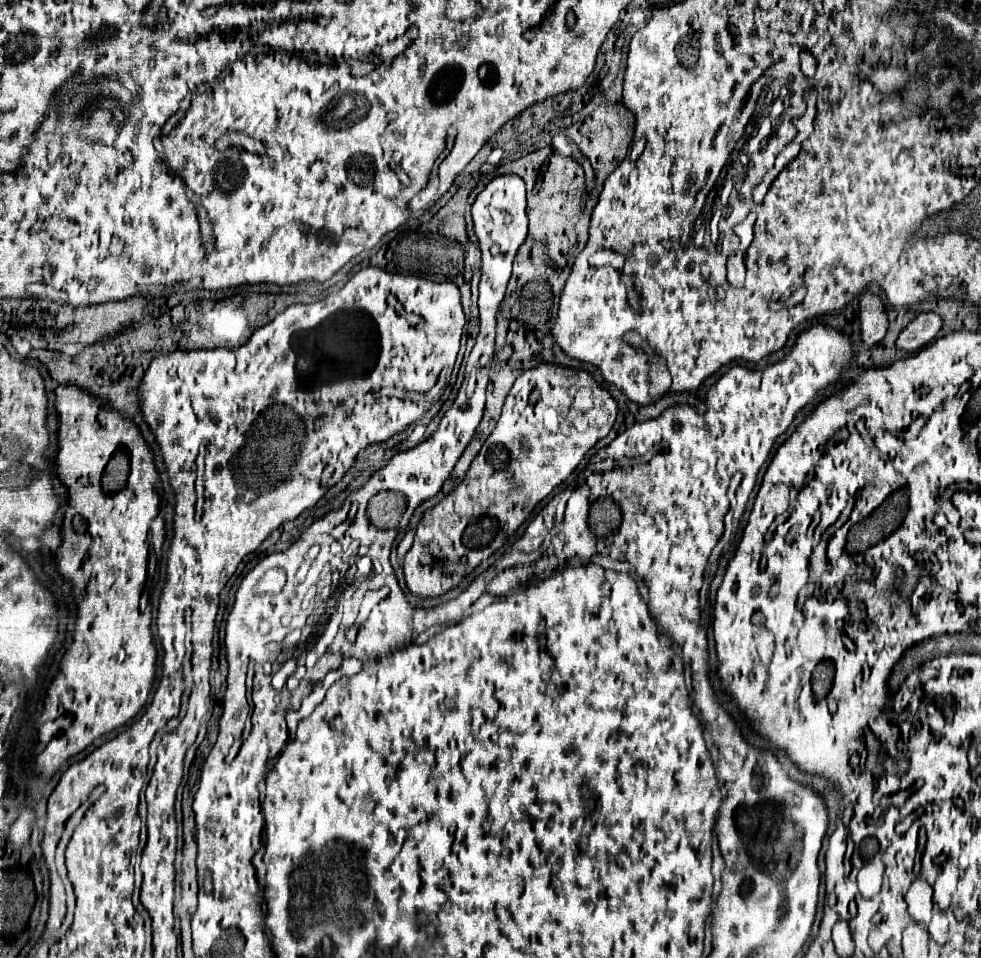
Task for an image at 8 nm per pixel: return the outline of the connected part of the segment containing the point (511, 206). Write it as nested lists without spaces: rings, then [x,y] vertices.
[[[515,174],[493,178],[475,198],[473,208],[473,230],[481,248],[481,276],[479,276],[479,334],[475,346],[483,346],[483,356],[493,356],[495,344],[495,314],[505,296],[505,288],[511,276],[511,264],[527,236],[527,214],[525,214],[525,182]]]

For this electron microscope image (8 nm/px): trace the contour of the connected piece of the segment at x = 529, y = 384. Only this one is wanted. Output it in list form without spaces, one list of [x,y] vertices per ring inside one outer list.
[[[539,364],[537,368],[525,370],[509,390],[501,418],[471,462],[465,480],[421,518],[415,532],[415,542],[403,558],[407,588],[419,598],[437,598],[459,586],[459,582],[475,566],[503,546],[505,538],[527,520],[537,502],[541,502],[577,468],[589,448],[609,434],[615,418],[617,402],[585,370],[563,368],[557,364]]]

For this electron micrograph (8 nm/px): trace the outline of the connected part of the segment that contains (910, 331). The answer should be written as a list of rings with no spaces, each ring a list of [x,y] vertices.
[[[921,312],[909,322],[909,326],[899,334],[897,348],[903,352],[915,352],[929,344],[941,328],[941,318],[935,312]]]

